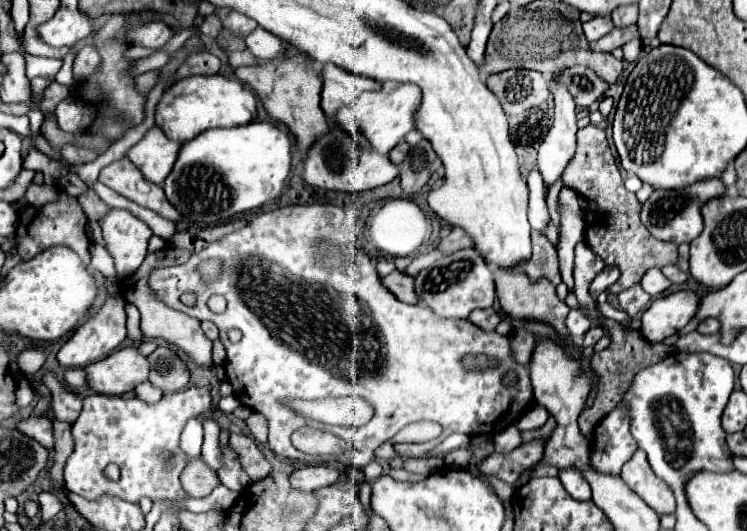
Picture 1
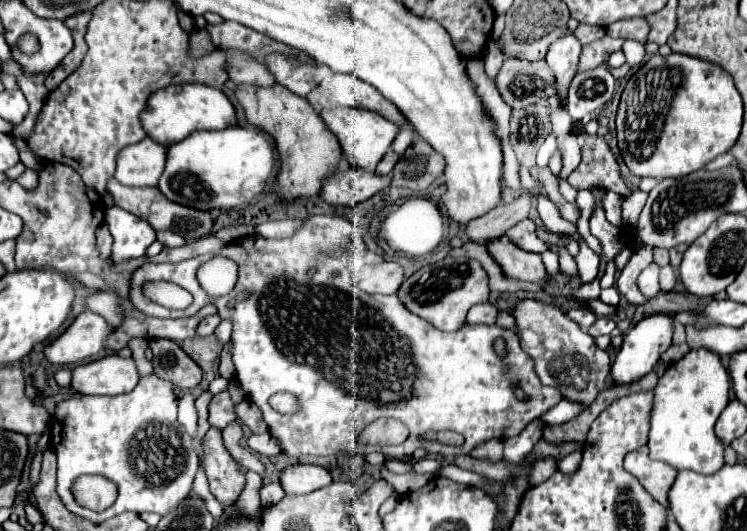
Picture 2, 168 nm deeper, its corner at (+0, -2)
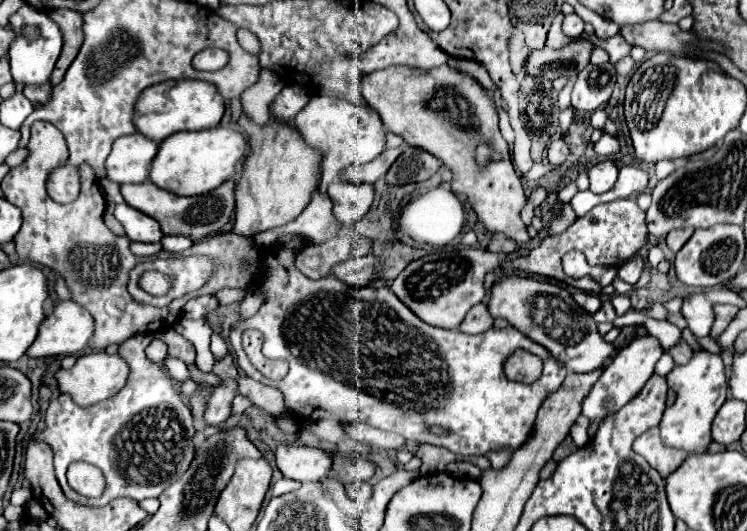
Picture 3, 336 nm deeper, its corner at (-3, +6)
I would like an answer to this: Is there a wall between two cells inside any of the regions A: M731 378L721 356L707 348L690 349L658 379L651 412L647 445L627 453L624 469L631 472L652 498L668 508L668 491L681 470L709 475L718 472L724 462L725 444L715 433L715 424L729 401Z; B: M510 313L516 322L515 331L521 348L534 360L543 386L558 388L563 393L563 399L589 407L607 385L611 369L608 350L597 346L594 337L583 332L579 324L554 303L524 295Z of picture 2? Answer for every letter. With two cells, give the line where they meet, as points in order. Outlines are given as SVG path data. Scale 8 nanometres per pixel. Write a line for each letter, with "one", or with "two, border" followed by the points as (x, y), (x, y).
A: two, border (647, 444), (648, 454), (651, 457), (666, 461), (677, 471)
B: one

